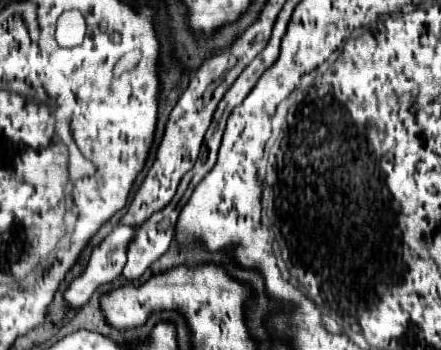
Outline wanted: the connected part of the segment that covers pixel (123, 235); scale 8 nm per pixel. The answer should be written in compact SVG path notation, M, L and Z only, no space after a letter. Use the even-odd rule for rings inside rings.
M130 226L114 228L94 250L88 260L88 266L80 276L76 276L64 292L66 310L80 310L98 286L112 282L120 276L126 264L126 248L132 240Z

